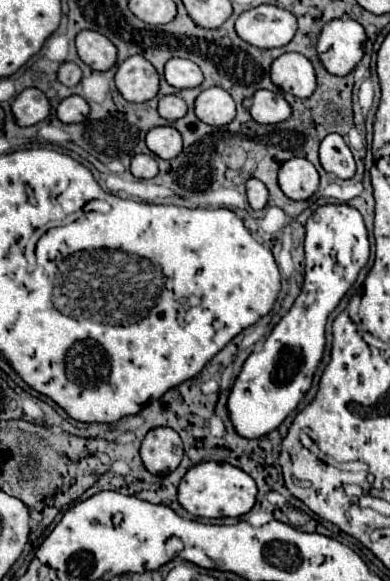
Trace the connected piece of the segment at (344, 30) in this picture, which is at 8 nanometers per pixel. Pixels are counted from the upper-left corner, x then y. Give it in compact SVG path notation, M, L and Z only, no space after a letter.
M330 20L316 44L324 68L334 76L350 74L364 56L366 32L356 20Z

